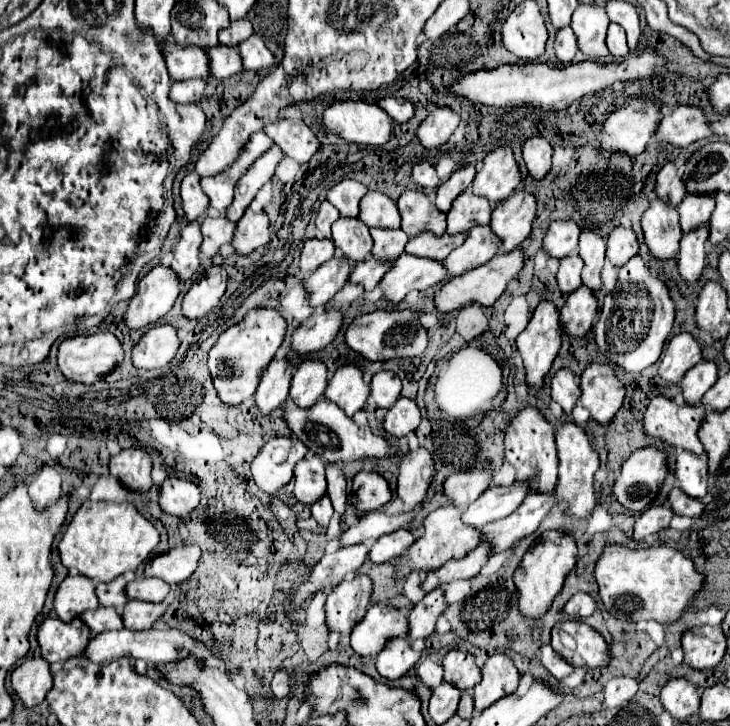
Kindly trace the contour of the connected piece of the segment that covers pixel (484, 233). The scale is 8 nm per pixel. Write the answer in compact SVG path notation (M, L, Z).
M488 225L470 229L466 241L444 259L448 275L454 277L454 275L460 275L464 271L470 271L488 263L496 255L498 243L500 239L492 233Z

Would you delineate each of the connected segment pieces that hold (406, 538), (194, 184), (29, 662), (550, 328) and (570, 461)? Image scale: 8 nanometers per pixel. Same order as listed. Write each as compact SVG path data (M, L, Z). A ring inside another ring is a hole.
M398 529L390 535L382 535L370 549L368 559L372 563L388 563L398 559L412 543L414 543L414 535L408 529Z
M196 171L188 173L182 181L182 209L188 221L196 221L206 215L208 197L200 189L200 175Z
M26 659L12 671L12 689L26 709L34 709L52 689L52 675L48 663L40 659Z
M542 301L526 329L516 339L518 355L524 365L524 381L530 387L540 389L544 385L544 377L560 349L560 337L558 309L550 301Z
M560 423L556 431L556 445L558 445L558 459L560 459L560 477L558 477L558 487L556 487L556 497L558 503L566 501L568 509L566 513L578 519L586 519L592 515L596 507L596 497L594 497L594 473L598 471L598 453L594 451L586 431L578 427L576 423Z

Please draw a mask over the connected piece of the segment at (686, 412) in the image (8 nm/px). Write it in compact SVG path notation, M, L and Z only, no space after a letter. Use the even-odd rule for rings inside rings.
M654 397L644 413L644 431L668 447L682 447L700 455L702 443L698 439L698 429L702 421L702 405L676 405L664 397Z

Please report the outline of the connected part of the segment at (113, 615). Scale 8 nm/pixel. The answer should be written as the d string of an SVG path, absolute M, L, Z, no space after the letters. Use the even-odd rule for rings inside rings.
M98 607L94 611L86 611L86 613L82 613L80 619L88 625L92 635L124 627L122 625L122 617L114 609L110 609L110 607Z

